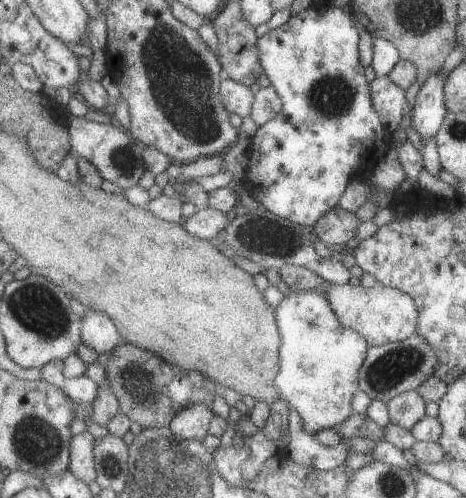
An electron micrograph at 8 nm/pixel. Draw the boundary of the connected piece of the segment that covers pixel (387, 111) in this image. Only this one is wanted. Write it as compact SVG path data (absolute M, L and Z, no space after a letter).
M389 76L372 82L373 108L381 116L389 132L395 132L403 122L407 106L407 90L398 86Z

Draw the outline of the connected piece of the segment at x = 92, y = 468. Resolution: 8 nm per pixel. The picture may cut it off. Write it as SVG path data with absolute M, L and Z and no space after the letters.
M85 431L73 437L70 470L83 482L98 482L95 461L95 436Z

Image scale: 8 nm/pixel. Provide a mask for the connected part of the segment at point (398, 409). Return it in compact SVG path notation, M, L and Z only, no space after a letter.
M417 389L398 395L388 403L391 423L412 430L425 418L427 404Z

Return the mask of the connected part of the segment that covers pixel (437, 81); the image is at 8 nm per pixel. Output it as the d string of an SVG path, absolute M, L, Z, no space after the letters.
M443 72L421 85L412 113L412 128L422 141L436 138L449 111L446 106L446 81Z

